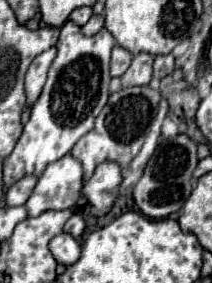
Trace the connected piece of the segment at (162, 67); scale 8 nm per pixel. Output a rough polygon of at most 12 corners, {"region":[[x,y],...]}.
{"region":[[158,55],[154,59],[154,79],[170,75],[174,55]]}

